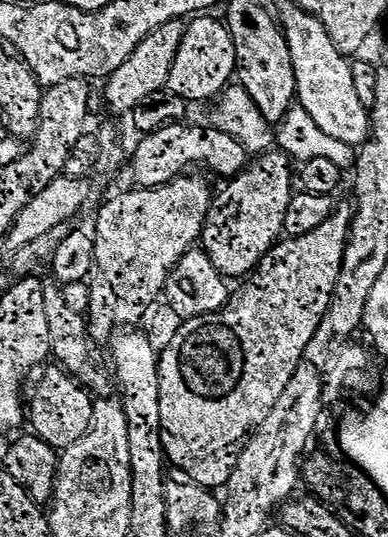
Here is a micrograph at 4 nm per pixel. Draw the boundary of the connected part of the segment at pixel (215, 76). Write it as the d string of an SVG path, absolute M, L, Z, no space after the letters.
M198 16L187 25L180 52L172 64L168 89L186 103L209 103L225 90L236 74L236 48L225 21L218 22L214 16Z

